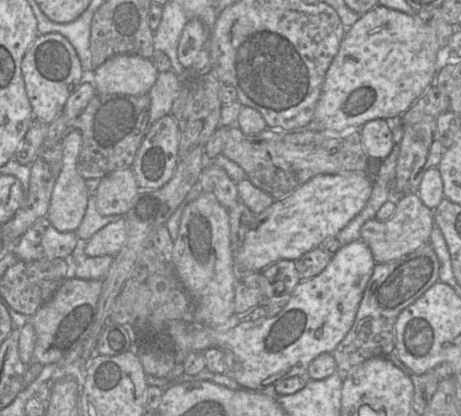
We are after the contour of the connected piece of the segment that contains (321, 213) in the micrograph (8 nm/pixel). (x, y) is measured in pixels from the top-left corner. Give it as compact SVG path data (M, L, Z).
M344 171L319 174L303 183L281 199L275 199L261 213L254 215L242 245L234 252L238 270L262 271L279 260L297 260L306 252L319 247L327 237L336 236L366 205L373 189L373 181L366 171Z

